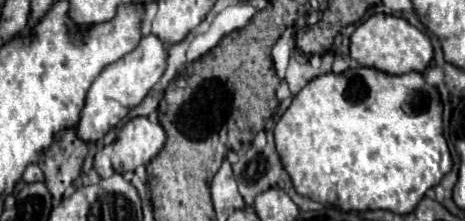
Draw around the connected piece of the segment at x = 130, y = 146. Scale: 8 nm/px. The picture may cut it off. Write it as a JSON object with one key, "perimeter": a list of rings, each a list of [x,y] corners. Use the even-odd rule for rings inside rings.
{"perimeter":[[[134,117],[118,133],[118,139],[101,151],[110,155],[116,173],[134,171],[140,165],[148,165],[164,147],[166,133],[158,123],[150,123],[146,117]]]}

